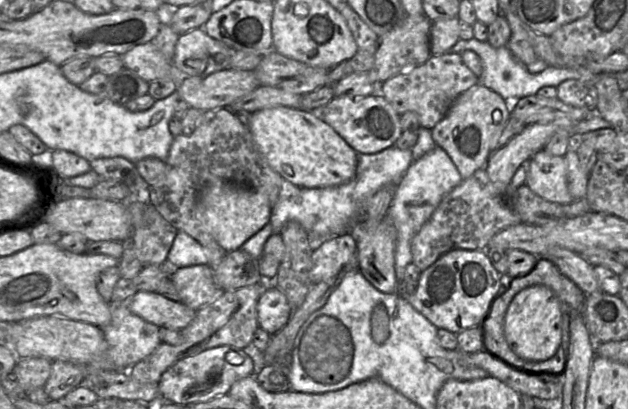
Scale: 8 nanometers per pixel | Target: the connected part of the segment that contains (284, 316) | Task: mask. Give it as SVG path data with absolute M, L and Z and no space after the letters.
M277 285L269 287L258 299L257 319L259 327L270 335L280 331L290 319L292 311L286 296Z

